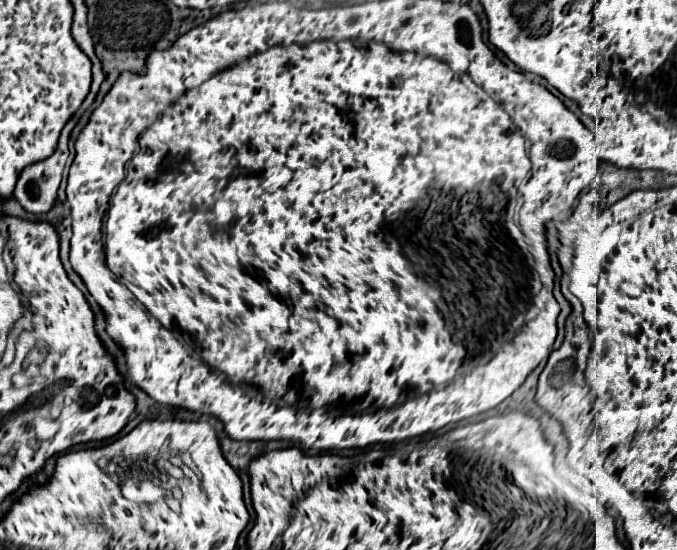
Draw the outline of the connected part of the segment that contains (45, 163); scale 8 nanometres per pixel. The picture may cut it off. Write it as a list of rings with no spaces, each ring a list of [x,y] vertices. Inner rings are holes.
[[[70,119],[58,139],[56,151],[42,161],[36,161],[20,171],[14,187],[14,197],[30,213],[46,213],[52,209],[56,191],[62,179],[62,169],[68,159],[68,137],[78,119]]]

